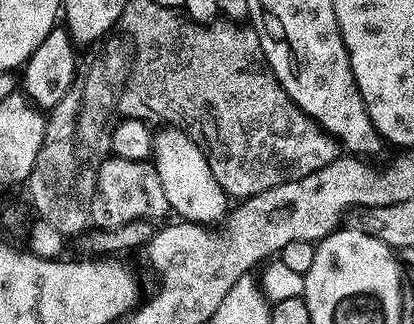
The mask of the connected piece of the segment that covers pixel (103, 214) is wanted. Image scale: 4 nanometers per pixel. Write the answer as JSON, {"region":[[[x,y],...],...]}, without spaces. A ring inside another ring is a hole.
{"region":[[[116,155],[110,156],[103,163],[99,170],[91,218],[92,224],[98,225],[98,230],[116,230],[140,221],[157,223],[164,213],[169,212],[167,195],[163,195],[163,183],[157,174],[156,164],[149,161],[128,161]]]}

